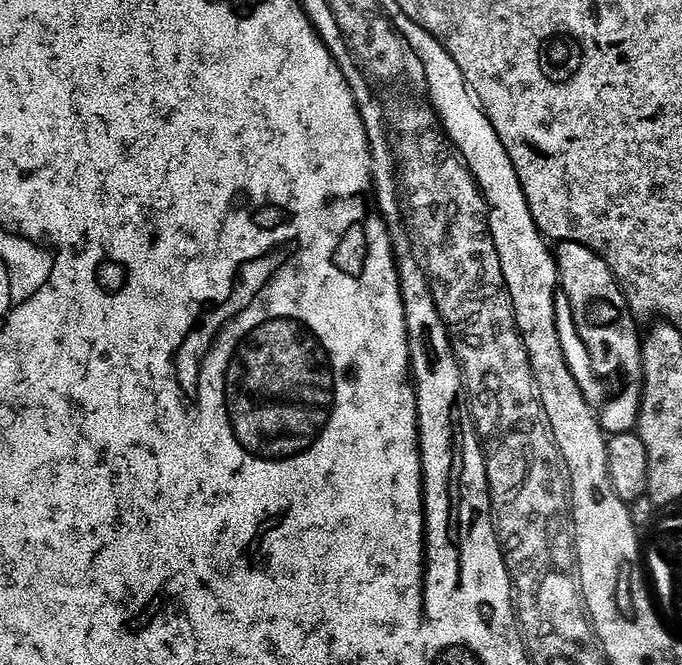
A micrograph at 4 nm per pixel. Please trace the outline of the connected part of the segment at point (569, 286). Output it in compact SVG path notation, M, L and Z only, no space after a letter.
M561 240L555 245L554 255L558 280L562 285L563 299L565 296L568 299L569 306L572 307L572 320L576 323L576 332L580 335L585 350L588 351L588 360L592 363L593 370L600 376L616 376L621 372L624 375L625 382L628 383L604 409L599 409L600 430L608 436L636 432L640 422L644 361L642 359L642 336L641 333L636 333L636 324L632 321L634 313L628 307L628 297L624 289L620 287L616 276L610 270L610 266L606 266L606 262L601 256L594 254L586 246L582 246L578 242Z

